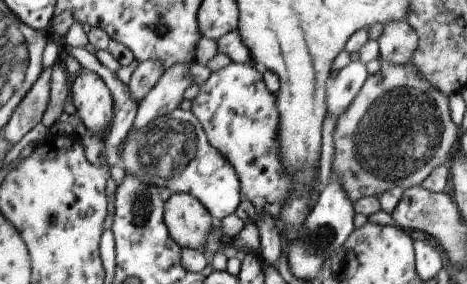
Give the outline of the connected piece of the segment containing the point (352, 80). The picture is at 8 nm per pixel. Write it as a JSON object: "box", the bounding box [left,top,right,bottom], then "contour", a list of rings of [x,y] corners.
{"box":[327,61,369,118],"contour":[[[350,61],[347,66],[340,69],[335,80],[327,85],[327,112],[338,118],[347,109],[347,106],[360,92],[369,74],[362,61]]]}

